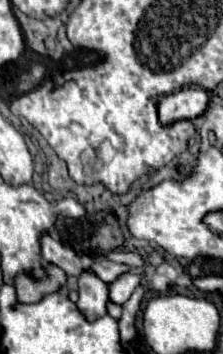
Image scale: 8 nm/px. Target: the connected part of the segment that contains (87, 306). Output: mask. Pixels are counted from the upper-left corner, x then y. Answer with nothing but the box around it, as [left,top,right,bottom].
[77,271,109,321]

